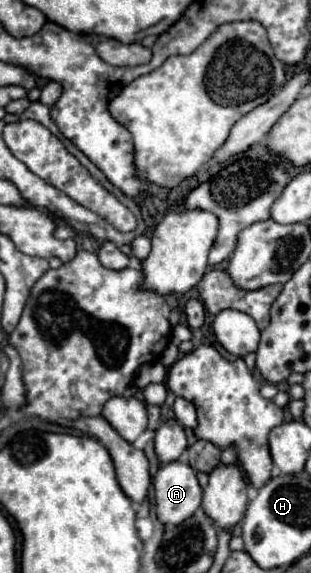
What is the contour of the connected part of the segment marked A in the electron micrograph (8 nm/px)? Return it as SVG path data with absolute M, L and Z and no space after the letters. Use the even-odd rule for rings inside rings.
M182 461L160 465L154 477L154 495L156 517L162 525L180 525L202 503L202 487L198 485L196 471Z

